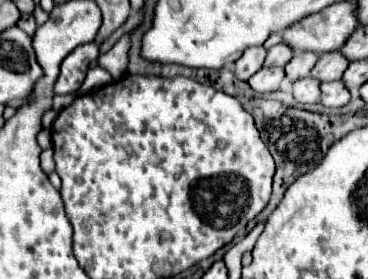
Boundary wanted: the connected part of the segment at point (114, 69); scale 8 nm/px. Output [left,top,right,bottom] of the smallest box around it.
[98,36,130,80]

